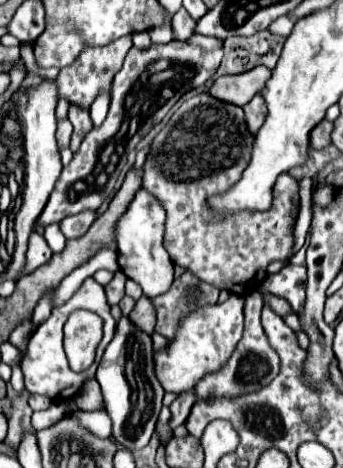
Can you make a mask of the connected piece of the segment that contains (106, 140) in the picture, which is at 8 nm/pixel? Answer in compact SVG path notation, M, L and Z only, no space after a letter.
M191 35L189 41L171 41L167 45L151 45L149 49L137 49L131 47L125 63L121 67L121 71L115 75L113 79L113 87L111 87L111 107L107 113L107 119L99 125L93 127L81 147L77 149L77 153L73 155L71 163L63 167L53 193L49 195L49 201L45 205L45 209L41 211L41 217L37 219L37 225L51 225L51 223L59 223L61 219L69 217L69 215L77 215L83 211L97 211L101 207L101 203L109 197L111 189L115 187L115 181L123 169L123 165L127 163L127 153L131 149L135 149L135 145L141 141L141 137L145 133L149 133L157 123L163 121L163 117L169 113L169 109L191 89L201 87L219 67L223 57L223 41L217 37L205 37L205 35Z

